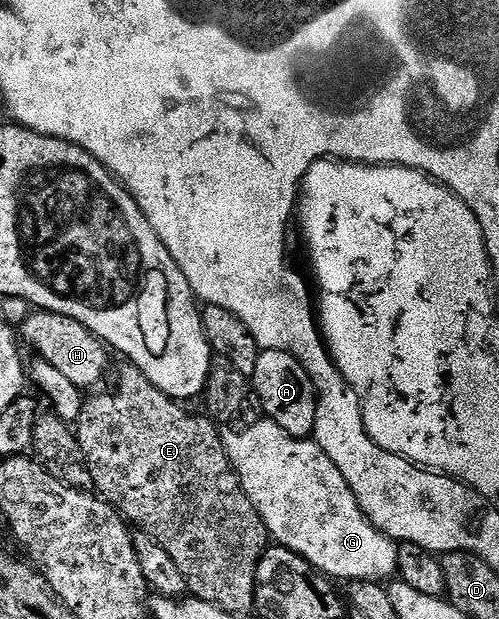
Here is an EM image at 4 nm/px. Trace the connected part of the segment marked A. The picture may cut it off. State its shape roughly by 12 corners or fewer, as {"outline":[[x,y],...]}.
{"outline":[[260,351],[249,379],[262,414],[295,439],[314,432],[315,386],[294,357]]}

